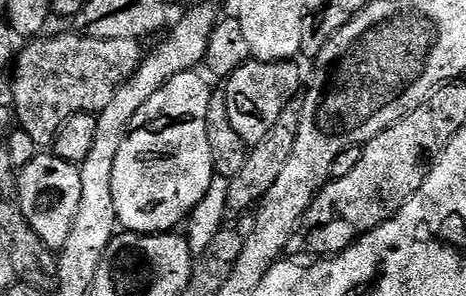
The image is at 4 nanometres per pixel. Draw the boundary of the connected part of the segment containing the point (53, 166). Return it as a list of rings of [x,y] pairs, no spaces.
[[[40,153],[27,167],[21,168],[18,177],[20,209],[36,229],[36,237],[51,249],[61,249],[72,233],[72,221],[76,221],[76,209],[80,209],[80,173],[75,164],[56,157],[53,153]]]

